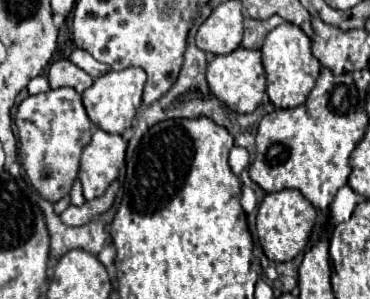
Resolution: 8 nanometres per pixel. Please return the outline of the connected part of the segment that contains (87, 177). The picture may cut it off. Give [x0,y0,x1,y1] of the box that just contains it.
[78,129,126,199]

